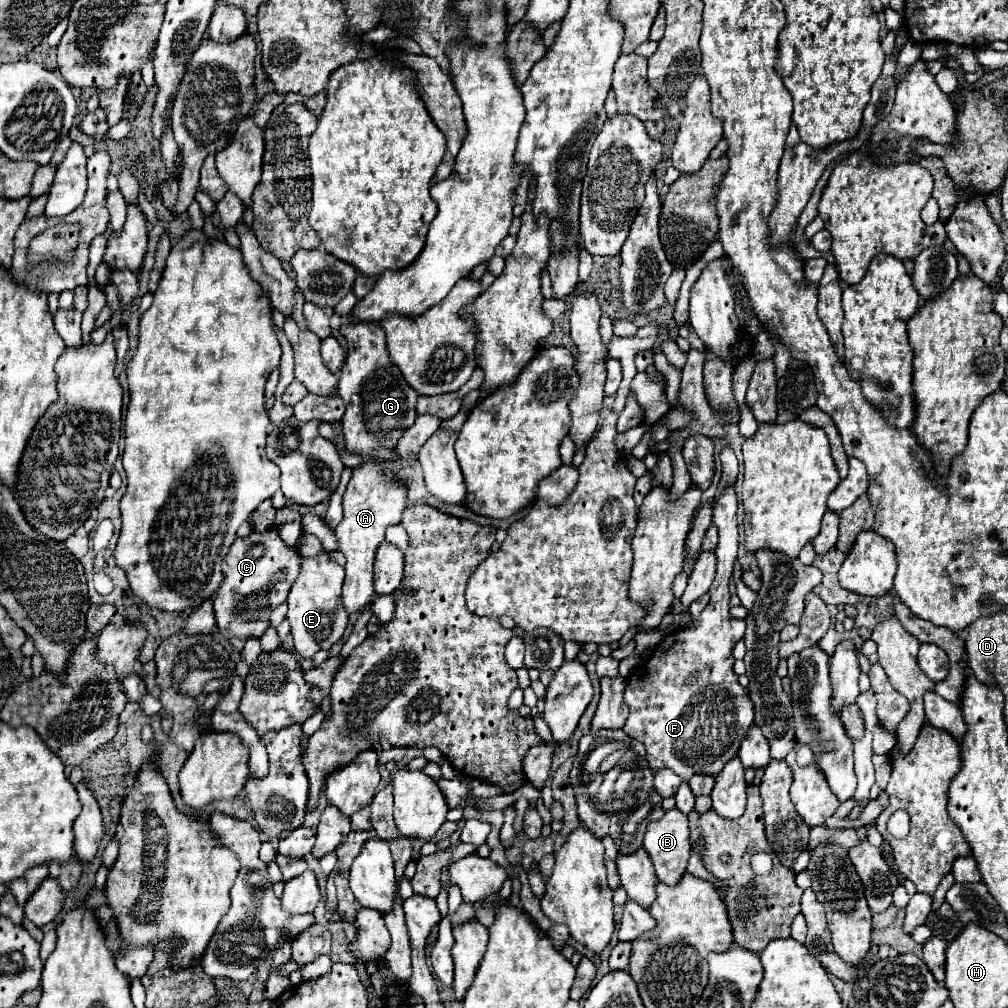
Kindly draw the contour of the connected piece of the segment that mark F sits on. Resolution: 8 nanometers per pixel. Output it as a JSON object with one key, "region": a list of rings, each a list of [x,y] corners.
{"region":[[[733,486],[725,488],[723,494],[715,498],[713,524],[719,530],[719,544],[715,550],[716,575],[709,590],[709,604],[697,618],[687,620],[687,628],[679,630],[679,640],[677,640],[677,630],[667,634],[659,642],[659,646],[655,646],[649,660],[641,664],[627,678],[627,686],[625,686],[625,702],[629,704],[631,712],[629,712],[627,724],[623,726],[623,732],[631,736],[633,740],[639,740],[645,744],[647,762],[653,772],[669,768],[677,776],[681,776],[685,782],[689,782],[693,774],[717,776],[723,770],[723,764],[727,764],[727,760],[737,756],[739,746],[753,724],[753,704],[749,700],[747,690],[739,684],[739,678],[733,672],[735,660],[731,656],[733,646],[745,634],[745,620],[737,620],[729,612],[729,578],[733,576],[733,564],[737,560],[737,544],[739,544],[737,498],[735,498]]]}

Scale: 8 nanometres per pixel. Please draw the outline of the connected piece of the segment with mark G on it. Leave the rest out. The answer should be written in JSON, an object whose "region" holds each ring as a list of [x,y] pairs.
{"region":[[[351,316],[341,322],[341,334],[347,340],[347,358],[339,376],[339,396],[345,402],[343,436],[347,450],[359,456],[387,456],[397,446],[405,430],[415,422],[417,392],[403,380],[403,374],[391,364],[385,332],[379,324],[355,324]]]}

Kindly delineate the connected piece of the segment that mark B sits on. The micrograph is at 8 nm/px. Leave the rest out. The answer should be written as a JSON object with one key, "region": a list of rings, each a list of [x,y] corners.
{"region":[[[677,808],[665,812],[665,816],[657,822],[651,822],[645,832],[645,852],[649,854],[653,868],[657,872],[659,882],[667,886],[675,886],[681,876],[687,872],[687,862],[689,862],[689,852],[691,852],[691,842],[689,842],[689,824],[687,816],[679,812]]]}

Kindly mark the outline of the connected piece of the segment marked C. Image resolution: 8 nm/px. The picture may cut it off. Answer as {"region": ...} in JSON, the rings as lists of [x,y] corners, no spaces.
{"region":[[[277,530],[251,532],[247,538],[237,538],[223,560],[223,584],[215,592],[215,620],[219,632],[241,650],[247,638],[261,638],[269,628],[269,614],[275,606],[287,600],[291,584],[301,566],[301,556],[291,550]]]}

